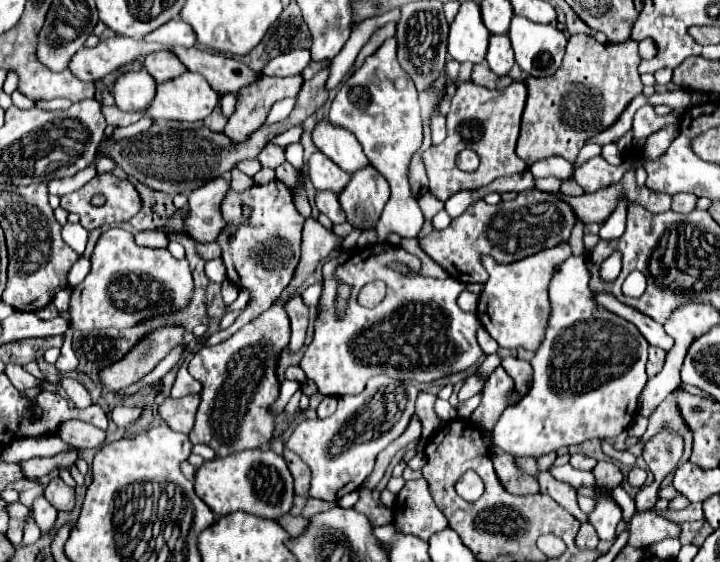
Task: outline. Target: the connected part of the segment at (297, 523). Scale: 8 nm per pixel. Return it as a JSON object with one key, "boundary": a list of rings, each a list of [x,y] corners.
{"boundary":[[[284,514],[282,518],[276,520],[290,536],[296,536],[296,534],[302,534],[304,532],[304,526],[308,524],[308,520],[304,520],[302,516],[290,516],[290,514]]]}

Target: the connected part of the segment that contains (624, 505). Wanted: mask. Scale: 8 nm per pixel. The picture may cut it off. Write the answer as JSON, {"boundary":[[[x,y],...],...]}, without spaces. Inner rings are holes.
{"boundary":[[[621,485],[612,489],[612,497],[622,509],[622,519],[628,525],[631,517],[637,511],[634,500],[629,497]]]}

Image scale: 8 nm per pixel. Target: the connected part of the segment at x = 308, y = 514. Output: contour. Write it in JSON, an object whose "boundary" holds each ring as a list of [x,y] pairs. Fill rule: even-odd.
{"boundary":[[[308,500],[308,502],[304,504],[304,508],[302,508],[302,516],[304,516],[304,518],[312,518],[312,514],[316,514],[316,512],[320,512],[320,510],[328,510],[328,508],[332,508],[332,506],[338,506],[338,504],[312,502],[312,500]]]}

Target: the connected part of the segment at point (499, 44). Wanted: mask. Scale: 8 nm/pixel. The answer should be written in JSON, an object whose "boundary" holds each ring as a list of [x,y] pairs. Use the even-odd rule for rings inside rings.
{"boundary":[[[492,34],[488,38],[486,62],[488,62],[490,70],[498,76],[504,76],[510,72],[510,68],[514,66],[514,58],[512,58],[512,46],[510,46],[506,34],[500,34],[500,36]]]}

